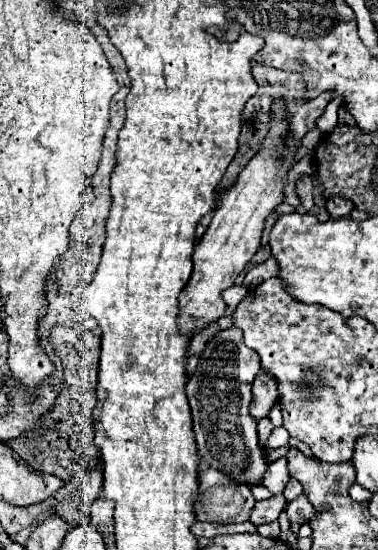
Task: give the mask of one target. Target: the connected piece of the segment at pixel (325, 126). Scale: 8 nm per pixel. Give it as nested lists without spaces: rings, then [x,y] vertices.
[[[335,97],[333,101],[329,101],[325,113],[317,119],[317,129],[327,135],[329,131],[333,131],[333,125],[337,125],[337,111],[341,107],[341,97]]]

